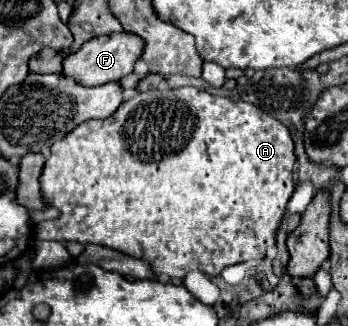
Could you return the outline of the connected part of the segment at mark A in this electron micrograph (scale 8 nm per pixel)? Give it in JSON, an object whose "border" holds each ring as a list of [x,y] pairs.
{"border":[[[164,88],[164,90],[150,90],[140,92],[136,98],[126,100],[116,114],[104,120],[88,120],[74,128],[64,140],[58,140],[52,144],[52,154],[44,164],[42,172],[42,196],[46,202],[56,206],[60,210],[60,218],[52,222],[40,222],[34,226],[34,236],[38,240],[58,240],[58,242],[82,242],[82,244],[100,244],[106,248],[120,250],[128,256],[148,260],[156,272],[156,276],[168,276],[184,280],[184,276],[192,270],[200,270],[208,276],[218,276],[226,266],[238,264],[238,262],[252,262],[252,260],[264,260],[268,254],[268,248],[276,246],[276,230],[282,224],[282,218],[286,214],[288,202],[296,190],[294,184],[294,142],[288,132],[288,128],[276,120],[274,116],[262,114],[254,104],[248,102],[232,102],[222,96],[212,96],[208,92],[202,92],[198,88]]]}

